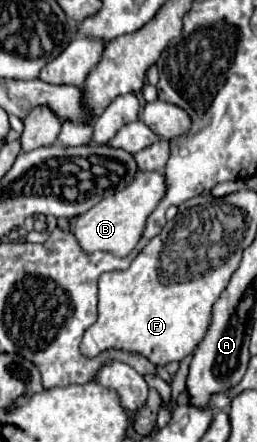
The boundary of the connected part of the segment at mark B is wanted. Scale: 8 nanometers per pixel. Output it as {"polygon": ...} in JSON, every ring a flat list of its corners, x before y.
{"polygon":[[139,171,135,181,127,185,123,191,117,191,115,195,105,197,87,213,77,215,71,223,71,231,79,239,85,253,111,251,117,257,125,257,137,245,139,237,143,235,143,225,147,223,147,217,153,213,155,205,159,205,165,193,167,193,167,183,163,177,163,171,155,171,155,173]]}

